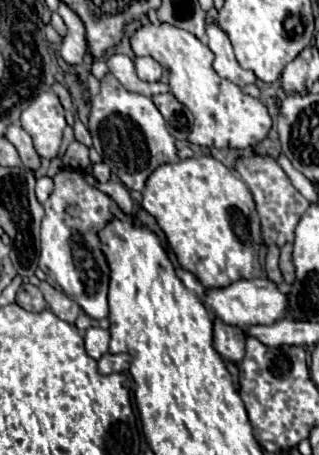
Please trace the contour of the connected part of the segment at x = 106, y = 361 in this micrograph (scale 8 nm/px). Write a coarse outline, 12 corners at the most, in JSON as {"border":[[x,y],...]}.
{"border":[[103,354],[101,374],[127,372],[129,354]]}

